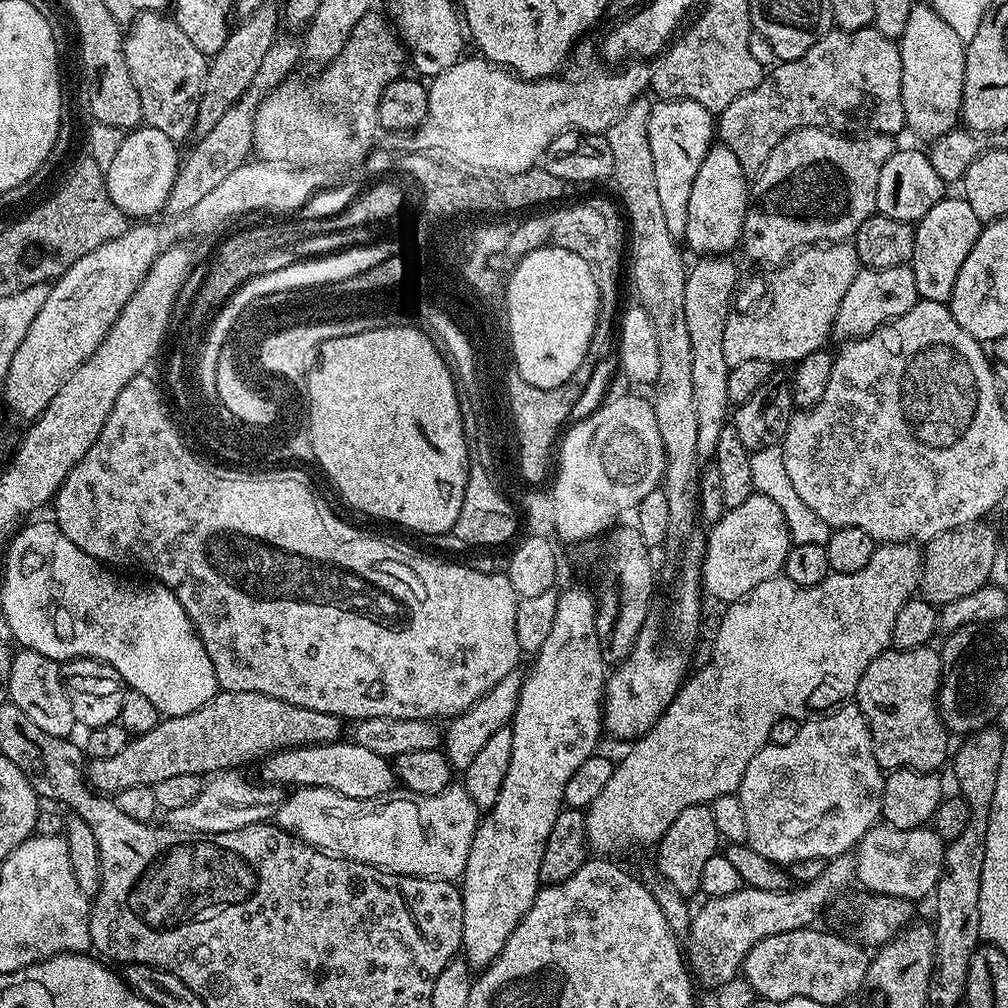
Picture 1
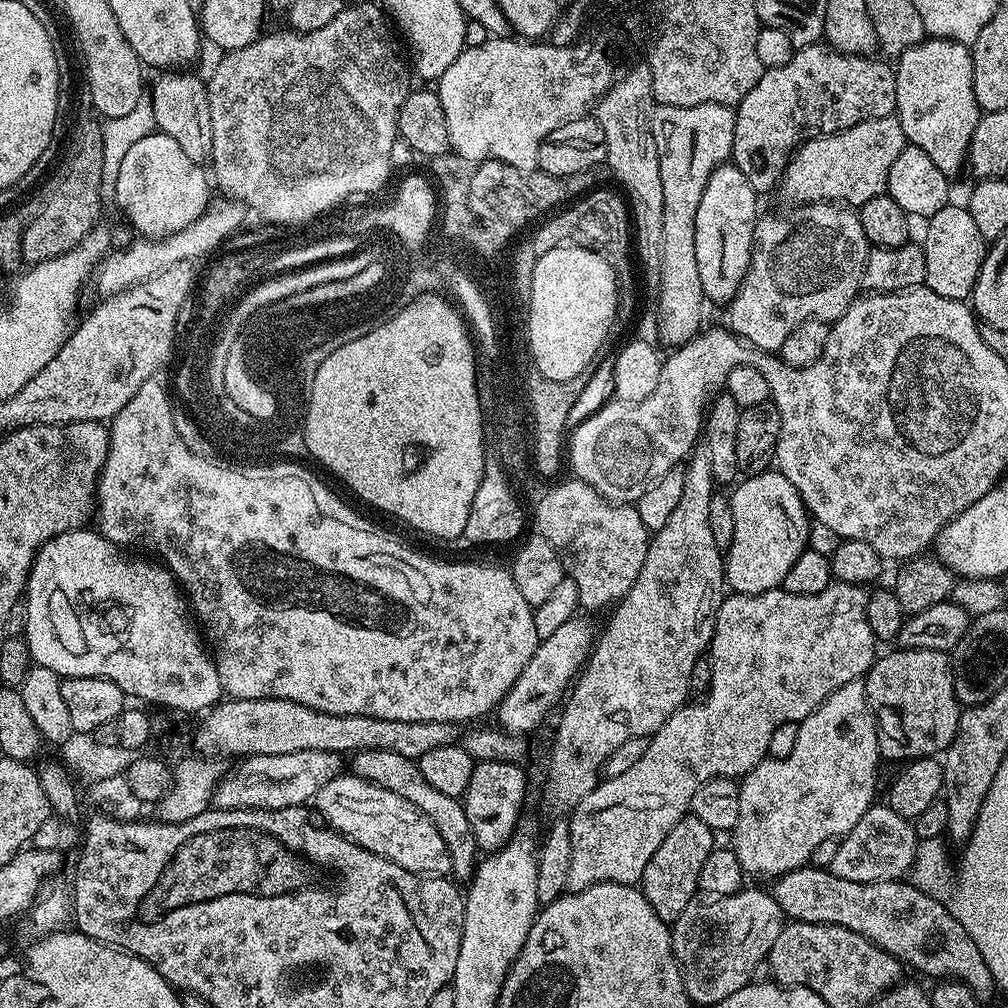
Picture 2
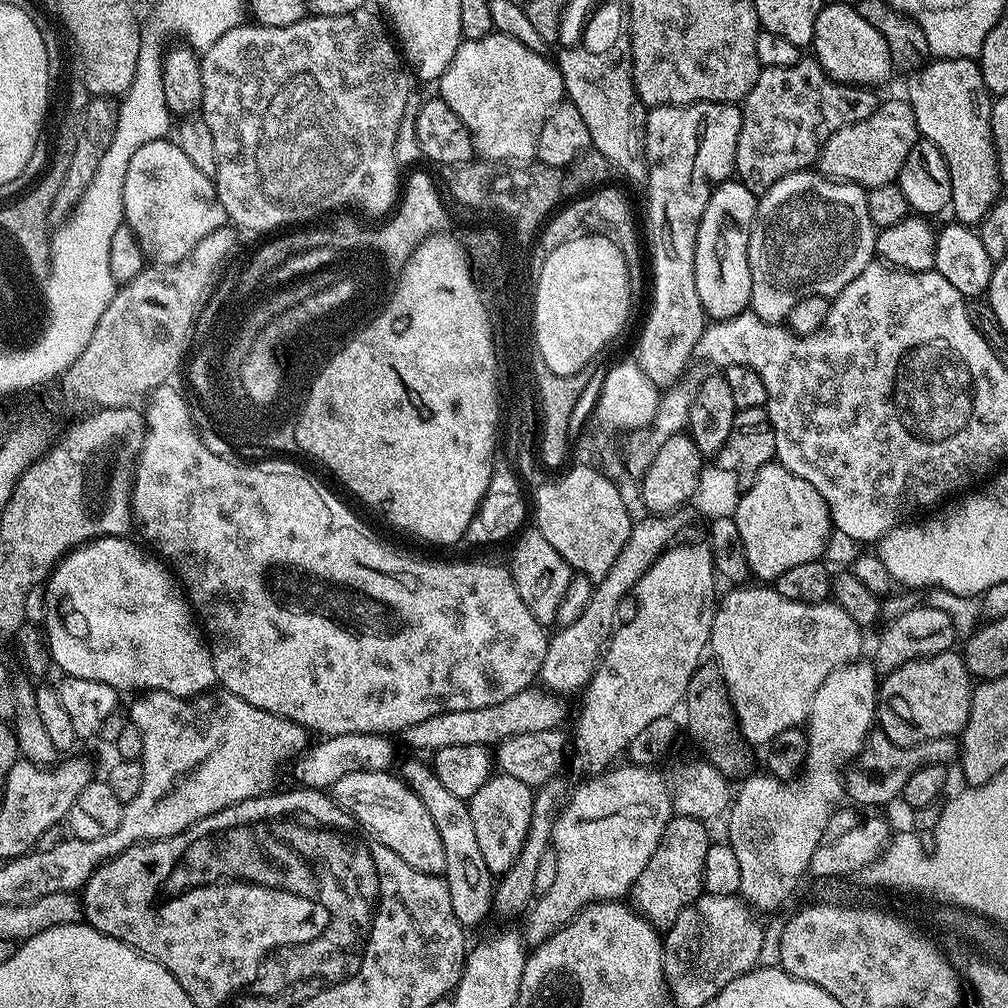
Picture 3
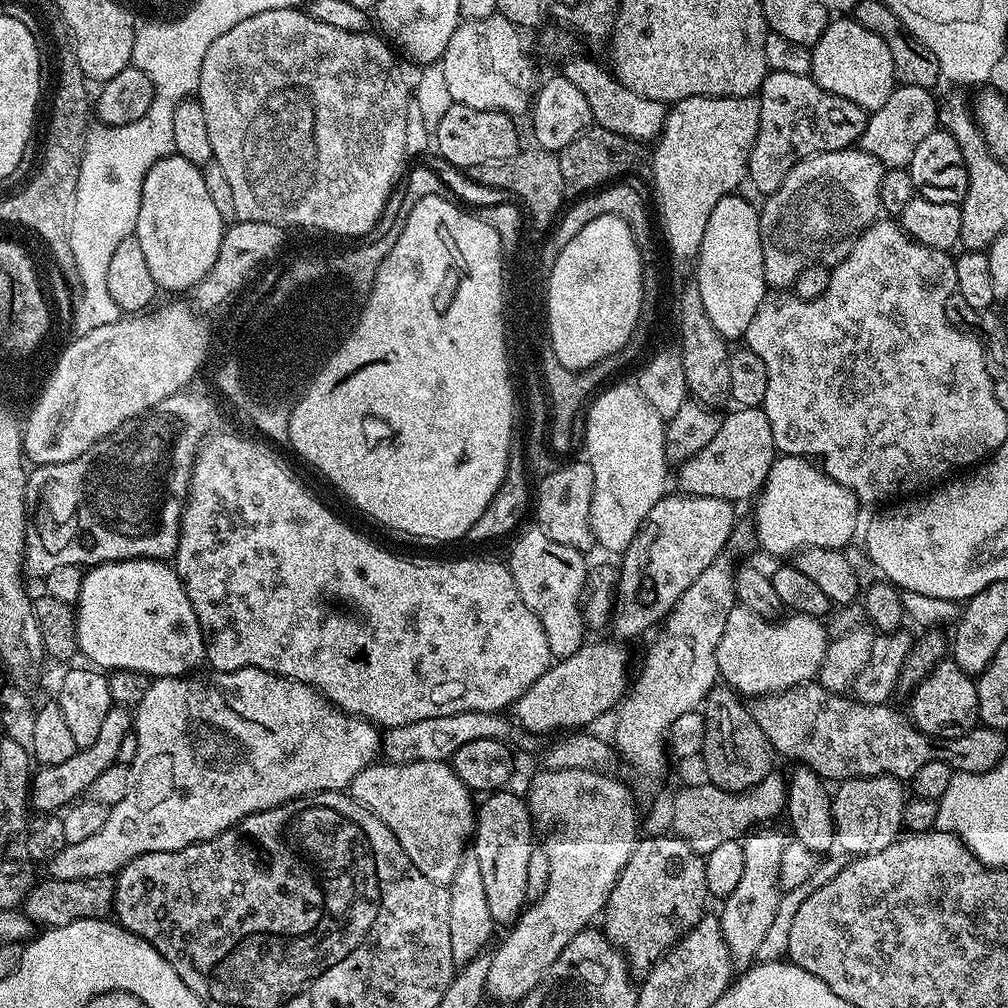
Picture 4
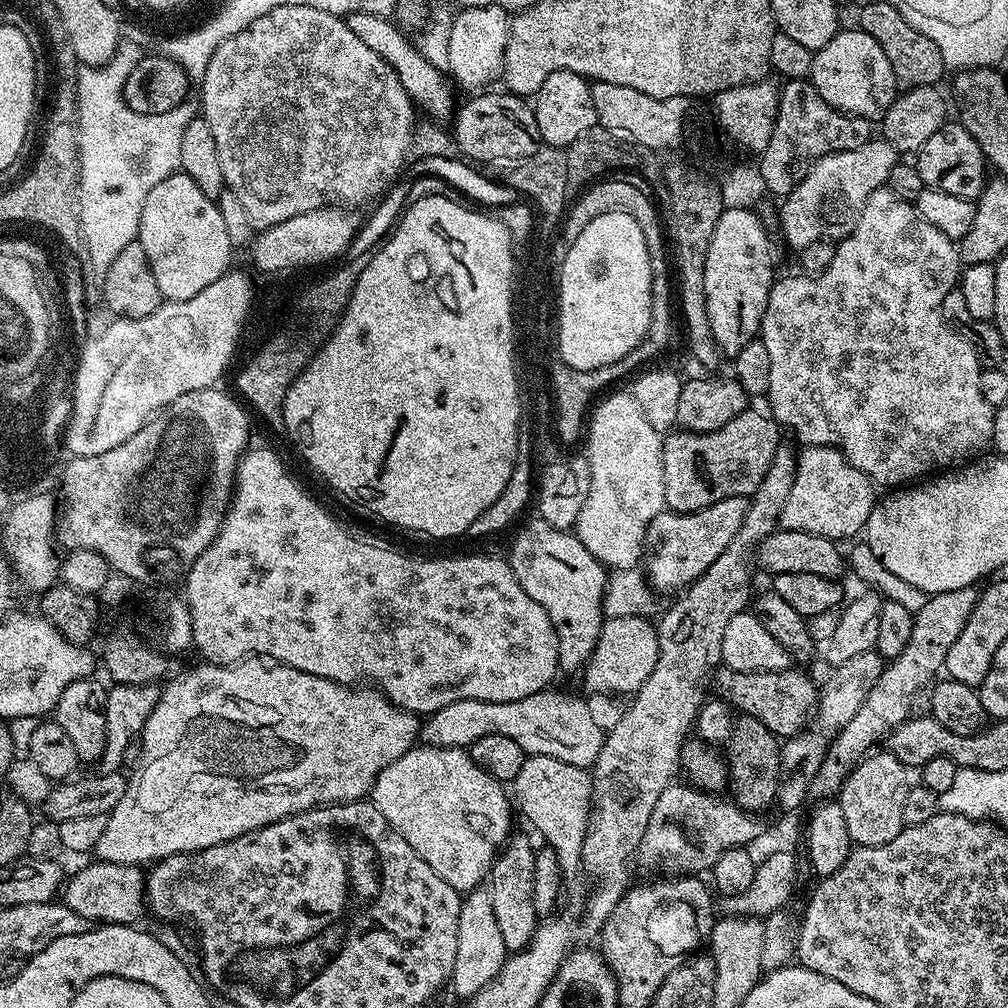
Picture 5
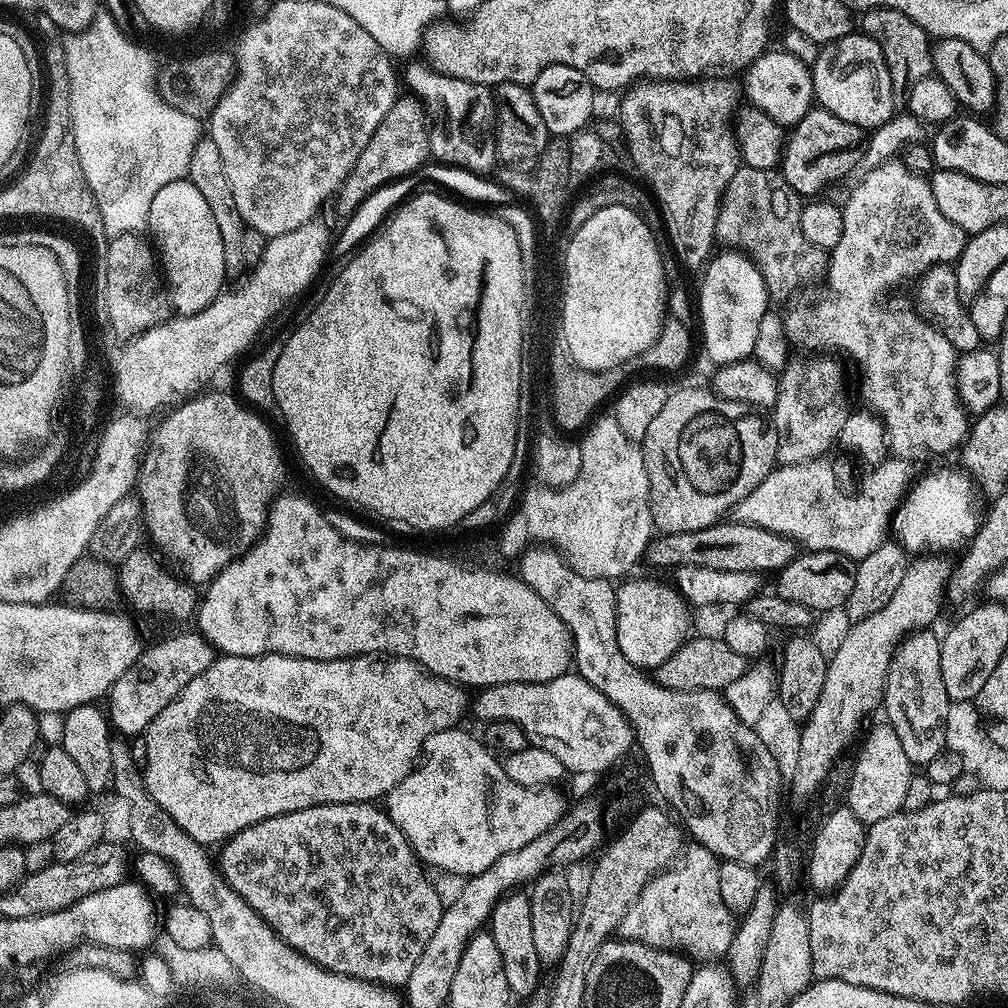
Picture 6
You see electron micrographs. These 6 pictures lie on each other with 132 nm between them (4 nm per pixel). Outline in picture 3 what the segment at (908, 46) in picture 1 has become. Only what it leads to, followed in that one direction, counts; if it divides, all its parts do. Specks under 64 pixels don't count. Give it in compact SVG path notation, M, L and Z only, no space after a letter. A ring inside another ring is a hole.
M950 58L949 60L933 59L911 77L906 99L914 110L914 118L918 122L918 130L923 139L934 142L939 148L942 158L946 158L946 166L950 170L950 186L952 187L952 203L955 223L969 226L979 225L996 201L1001 199L1002 181L1000 163L996 161L996 147L992 141L992 105L993 97L984 85L982 70L976 60L966 58Z

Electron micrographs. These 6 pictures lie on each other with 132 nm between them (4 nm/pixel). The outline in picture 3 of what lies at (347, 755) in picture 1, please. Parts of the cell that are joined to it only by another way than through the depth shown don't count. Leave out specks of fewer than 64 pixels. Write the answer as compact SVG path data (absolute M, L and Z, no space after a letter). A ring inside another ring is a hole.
M408 760L398 769L398 775L405 784L416 789L422 804L430 810L430 818L434 818L434 826L438 826L438 838L442 838L442 850L446 854L442 878L450 890L450 906L454 906L454 918L458 918L465 929L472 930L492 912L494 877L490 870L486 870L482 850L478 850L478 837L474 831L474 818L470 818L468 800L446 790L431 763Z

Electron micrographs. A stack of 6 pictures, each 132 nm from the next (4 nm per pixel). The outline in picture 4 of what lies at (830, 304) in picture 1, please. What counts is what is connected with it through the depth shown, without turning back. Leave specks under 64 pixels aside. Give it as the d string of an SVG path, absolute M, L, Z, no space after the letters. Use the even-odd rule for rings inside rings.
M859 147L843 148L798 162L786 174L776 192L759 209L760 241L762 242L762 270L764 283L772 290L791 289L792 283L806 270L806 266L822 266L829 270L841 264L854 250L856 237L876 223L882 209L878 198L878 186L882 186L882 174L886 171L878 158L860 151Z

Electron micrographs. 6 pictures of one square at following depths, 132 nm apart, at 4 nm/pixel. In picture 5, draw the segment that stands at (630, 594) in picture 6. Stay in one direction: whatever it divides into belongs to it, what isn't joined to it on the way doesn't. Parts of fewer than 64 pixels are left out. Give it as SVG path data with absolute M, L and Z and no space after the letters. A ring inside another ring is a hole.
M642 616L605 619L600 627L600 636L587 664L582 669L584 684L592 692L628 692L635 694L650 678L654 662L658 662L657 625L651 619Z

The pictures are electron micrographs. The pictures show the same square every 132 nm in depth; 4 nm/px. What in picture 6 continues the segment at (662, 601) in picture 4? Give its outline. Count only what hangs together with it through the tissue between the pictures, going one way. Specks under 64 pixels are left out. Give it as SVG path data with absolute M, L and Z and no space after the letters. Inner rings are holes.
M828 458L811 460L805 464L784 464L773 468L742 502L738 502L731 510L730 516L737 524L758 526L762 530L774 530L778 534L795 540L809 552L837 552L848 557L849 561L859 562L866 554L874 554L878 546L882 546L890 536L892 514L899 507L900 501L909 487L909 465L898 458L888 458L875 469L876 472L864 484L864 489L855 496L840 485L836 472Z

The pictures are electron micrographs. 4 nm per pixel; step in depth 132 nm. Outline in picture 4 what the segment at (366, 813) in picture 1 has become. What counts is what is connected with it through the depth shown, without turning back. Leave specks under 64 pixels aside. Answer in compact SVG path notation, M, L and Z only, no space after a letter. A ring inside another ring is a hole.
M447 760L438 762L410 762L409 764L389 764L387 762L373 762L359 772L352 779L350 785L350 795L353 800L357 800L363 808L368 808L398 838L402 850L430 878L430 882L435 884L449 885L452 883L454 874L466 851L466 845L474 832L476 814L474 811L473 793L454 774L451 763Z

